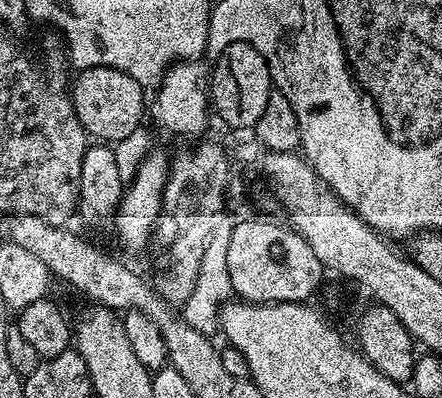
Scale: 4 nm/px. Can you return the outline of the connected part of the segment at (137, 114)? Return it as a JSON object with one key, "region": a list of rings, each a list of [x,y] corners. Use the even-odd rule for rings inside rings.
{"region":[[[92,66],[75,75],[76,83],[70,86],[72,107],[84,131],[93,139],[104,144],[124,142],[146,118],[145,87],[138,80],[132,79],[125,71],[115,70],[110,66]]]}

